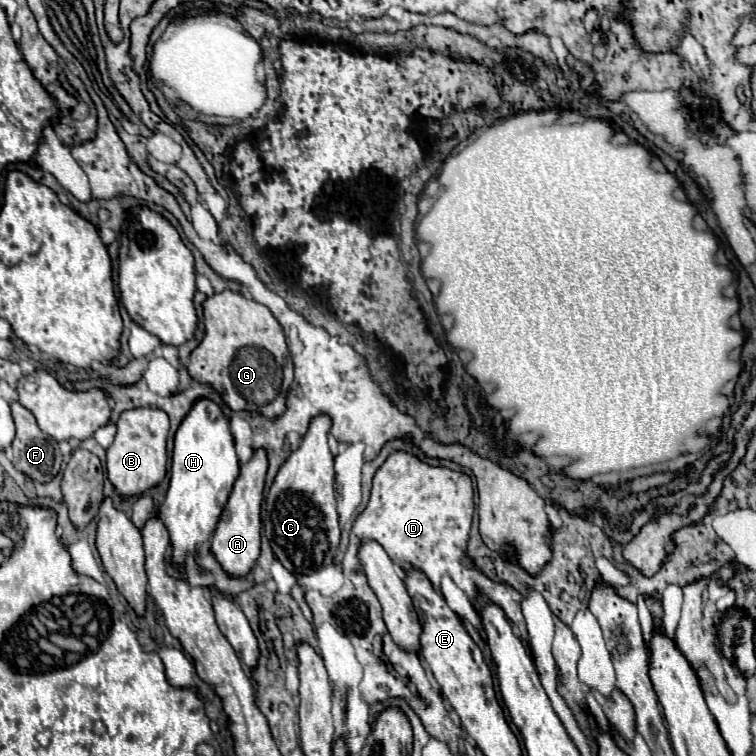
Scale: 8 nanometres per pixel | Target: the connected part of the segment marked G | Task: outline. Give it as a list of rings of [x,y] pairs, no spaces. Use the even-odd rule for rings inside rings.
[[[226,290],[206,298],[204,326],[206,326],[206,336],[200,342],[200,346],[190,354],[188,374],[196,382],[210,384],[218,394],[222,394],[224,402],[234,412],[248,410],[250,406],[252,410],[258,410],[266,418],[276,418],[284,414],[286,396],[294,380],[294,366],[290,362],[290,352],[286,346],[284,332],[278,320],[272,316],[272,312],[260,302],[248,300],[238,292]],[[280,384],[282,384],[282,390],[278,392]],[[262,396],[276,396],[276,400],[256,406],[262,402]]]

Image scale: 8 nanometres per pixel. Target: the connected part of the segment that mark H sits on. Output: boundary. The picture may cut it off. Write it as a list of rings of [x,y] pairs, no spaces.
[[[198,400],[176,432],[170,486],[158,508],[158,518],[170,534],[174,566],[184,566],[190,552],[198,552],[212,536],[236,478],[238,458],[228,420],[212,400]]]

